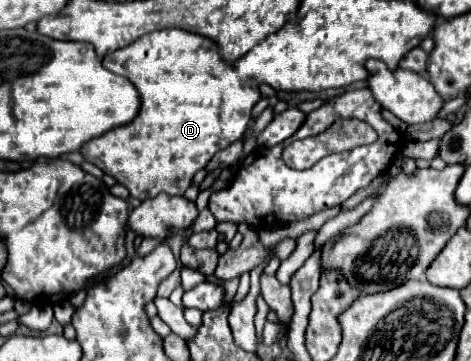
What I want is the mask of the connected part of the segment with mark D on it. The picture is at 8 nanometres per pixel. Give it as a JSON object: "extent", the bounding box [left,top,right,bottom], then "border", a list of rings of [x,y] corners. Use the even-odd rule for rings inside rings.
{"extent":[80,28,260,200],"border":[[[178,28],[150,32],[150,36],[142,36],[134,44],[104,56],[102,64],[106,70],[124,76],[134,84],[140,94],[140,110],[128,124],[116,126],[110,132],[88,140],[80,152],[86,162],[92,162],[118,184],[124,184],[130,190],[130,196],[138,200],[154,198],[160,192],[182,196],[190,186],[192,176],[202,170],[216,152],[242,138],[250,122],[250,112],[260,100],[260,92],[254,80],[242,80],[234,68],[218,56],[214,42],[206,40],[204,36],[194,36],[192,32],[182,32]]]}

